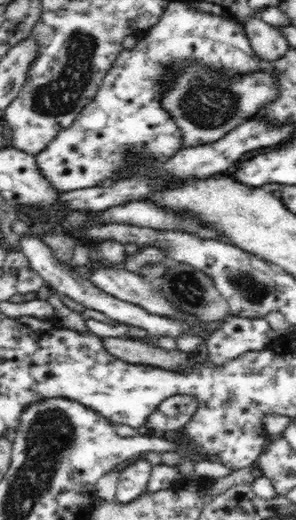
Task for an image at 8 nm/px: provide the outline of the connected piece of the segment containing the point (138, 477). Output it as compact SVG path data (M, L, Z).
M144 457L121 469L116 501L125 504L144 494L152 470L153 466Z

